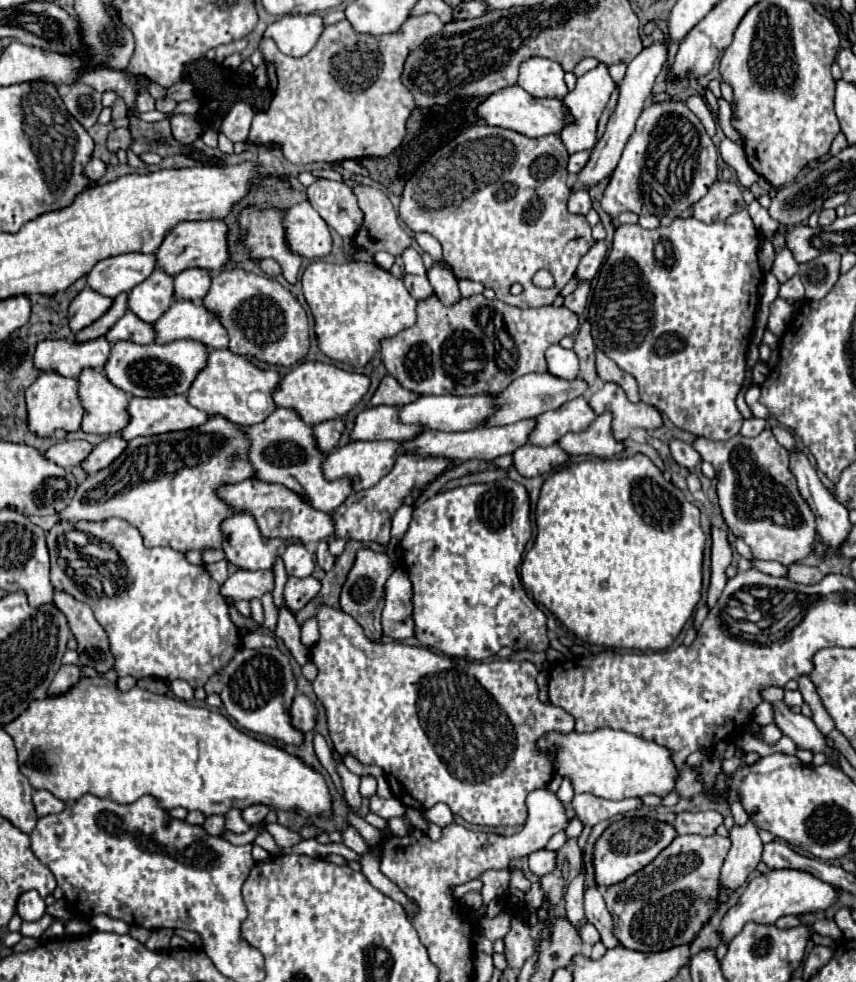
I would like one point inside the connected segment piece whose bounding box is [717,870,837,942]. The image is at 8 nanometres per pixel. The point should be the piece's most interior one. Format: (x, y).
(770, 896)

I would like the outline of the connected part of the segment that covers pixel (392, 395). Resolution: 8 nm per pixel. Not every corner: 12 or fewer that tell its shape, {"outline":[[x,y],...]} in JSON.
{"outline":[[385,376],[369,406],[405,406],[419,394]]}

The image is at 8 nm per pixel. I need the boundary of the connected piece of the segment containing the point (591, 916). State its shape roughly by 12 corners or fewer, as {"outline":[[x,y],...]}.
{"outline":[[597,886],[585,892],[585,918],[599,930],[601,942],[615,948],[613,918]]}

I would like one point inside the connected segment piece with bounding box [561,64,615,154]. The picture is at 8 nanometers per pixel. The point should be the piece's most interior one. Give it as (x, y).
(593, 90)

